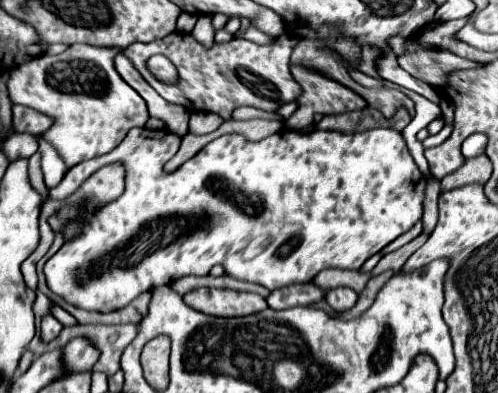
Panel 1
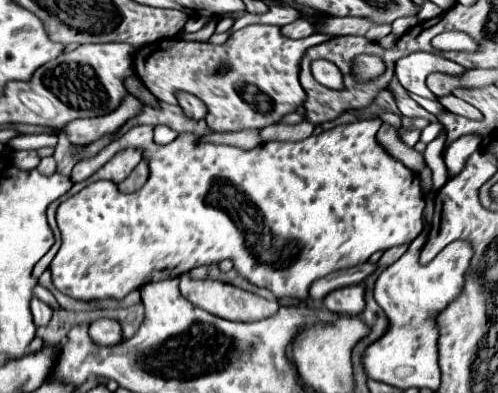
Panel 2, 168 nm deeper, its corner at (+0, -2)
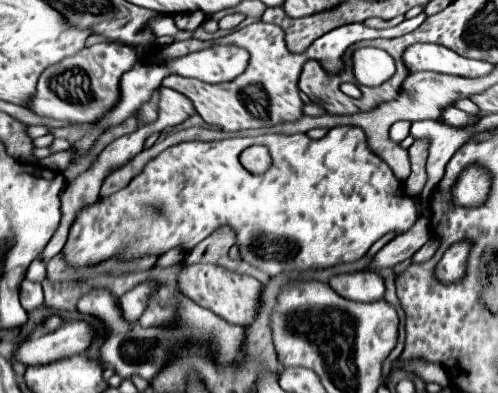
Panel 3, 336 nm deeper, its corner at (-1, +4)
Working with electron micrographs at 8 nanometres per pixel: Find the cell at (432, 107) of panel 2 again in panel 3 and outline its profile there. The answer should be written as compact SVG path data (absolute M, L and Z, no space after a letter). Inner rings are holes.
M455 106L453 108L445 108L445 112L441 116L443 116L445 124L449 124L451 128L467 128L469 124L475 126L479 122L477 116L471 116L471 114L467 114L467 112L463 112L463 110L455 108Z

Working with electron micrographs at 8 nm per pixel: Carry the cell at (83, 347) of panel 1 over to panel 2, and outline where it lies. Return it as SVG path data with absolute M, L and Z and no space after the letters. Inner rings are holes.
M96 320L90 324L90 338L102 346L118 344L122 340L120 324L116 320Z

